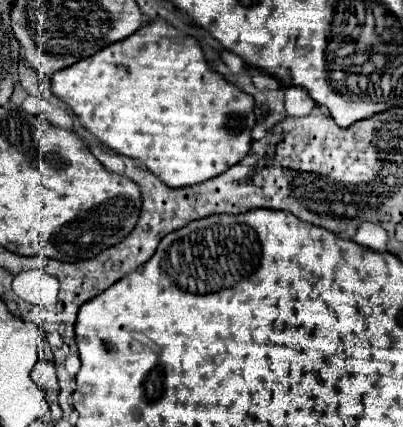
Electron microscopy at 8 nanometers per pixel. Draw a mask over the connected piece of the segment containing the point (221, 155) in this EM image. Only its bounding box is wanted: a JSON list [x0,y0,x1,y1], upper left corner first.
[51,20,255,188]

